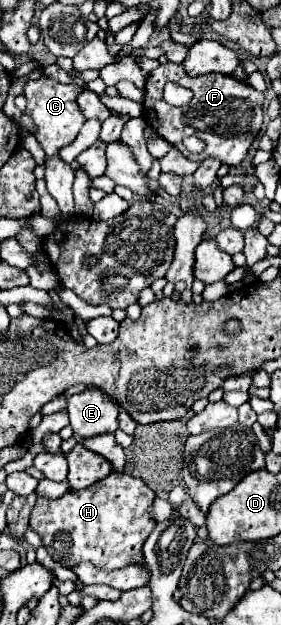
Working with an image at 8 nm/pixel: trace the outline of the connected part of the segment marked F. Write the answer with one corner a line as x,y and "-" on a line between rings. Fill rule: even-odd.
166,63
148,75
142,103
144,119
162,139
174,145
186,159
204,161
206,157
214,157
228,167
238,167
246,157
256,133
262,127
264,95
254,87
250,87
248,83
236,81
234,77
220,77
218,73
210,73
208,77
188,77
182,67
184,65
-
168,81
180,83
182,87
194,93
194,99
188,103
188,107
172,107
164,101
162,87
-
184,135
196,135
206,143
206,149
202,153
188,153
186,147
182,145

